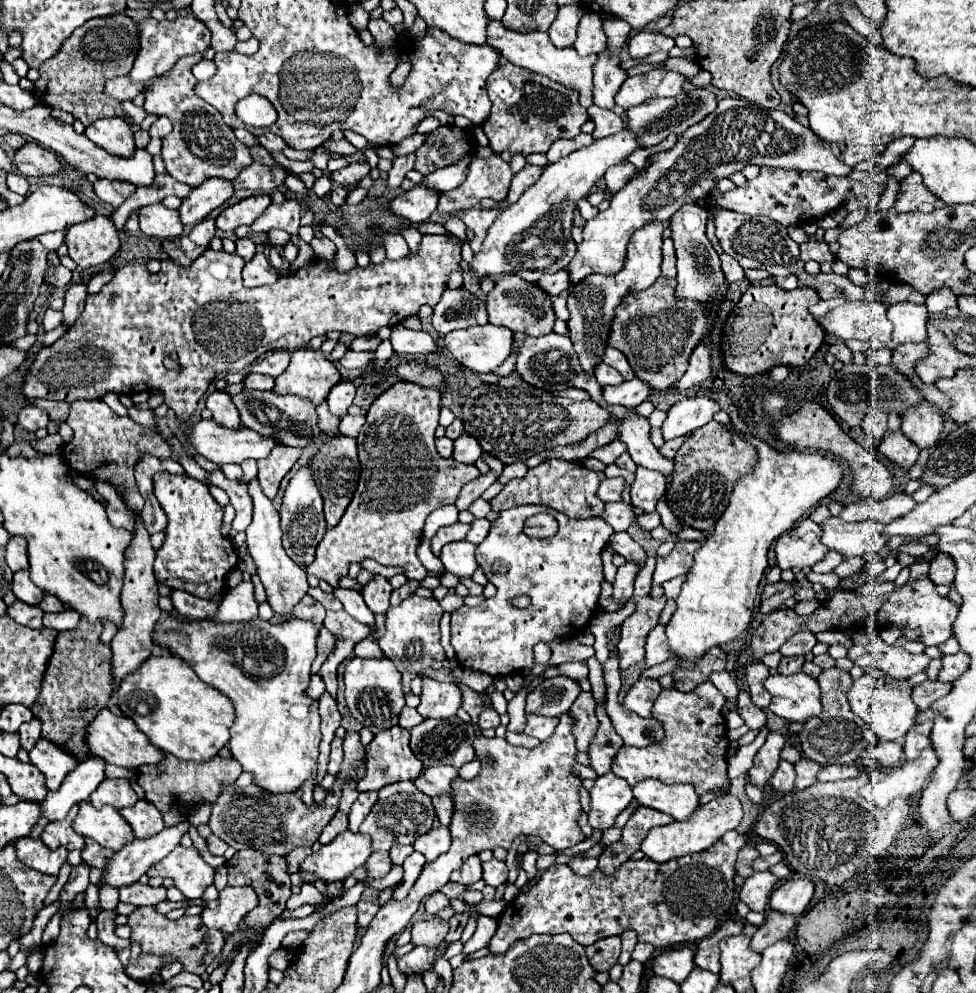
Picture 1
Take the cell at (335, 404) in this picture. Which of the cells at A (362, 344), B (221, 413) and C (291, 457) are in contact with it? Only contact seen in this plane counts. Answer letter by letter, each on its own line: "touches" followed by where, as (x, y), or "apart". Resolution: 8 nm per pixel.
A: apart
B: apart
C: apart

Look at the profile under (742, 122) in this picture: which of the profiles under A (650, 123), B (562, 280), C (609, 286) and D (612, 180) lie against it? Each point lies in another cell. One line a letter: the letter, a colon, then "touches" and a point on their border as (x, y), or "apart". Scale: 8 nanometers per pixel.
A: touches (701, 119)
B: touches (569, 275)
C: touches (625, 253)
D: touches (626, 184)

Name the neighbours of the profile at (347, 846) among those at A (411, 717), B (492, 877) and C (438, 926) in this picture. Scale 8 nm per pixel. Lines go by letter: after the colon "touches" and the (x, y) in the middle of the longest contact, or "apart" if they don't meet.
A: apart
B: apart
C: apart

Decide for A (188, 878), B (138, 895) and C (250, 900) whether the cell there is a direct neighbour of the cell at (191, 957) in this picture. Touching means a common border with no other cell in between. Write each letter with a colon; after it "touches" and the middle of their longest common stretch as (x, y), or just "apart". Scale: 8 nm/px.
A: apart
B: touches (145, 905)
C: touches (211, 928)

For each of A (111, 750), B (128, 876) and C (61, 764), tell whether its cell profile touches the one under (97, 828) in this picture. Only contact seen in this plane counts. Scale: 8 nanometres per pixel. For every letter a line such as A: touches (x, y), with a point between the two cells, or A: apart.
A: apart
B: touches (125, 845)
C: apart

